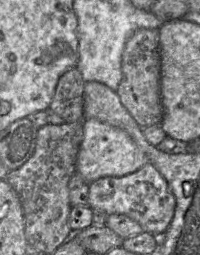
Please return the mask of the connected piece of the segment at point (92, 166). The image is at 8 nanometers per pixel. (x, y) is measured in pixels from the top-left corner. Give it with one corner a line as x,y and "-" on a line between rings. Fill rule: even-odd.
83,119
84,136
76,162
76,173
87,183
103,177
122,177
149,163
148,157
123,130
97,119

